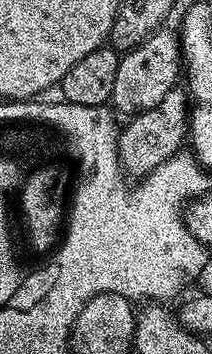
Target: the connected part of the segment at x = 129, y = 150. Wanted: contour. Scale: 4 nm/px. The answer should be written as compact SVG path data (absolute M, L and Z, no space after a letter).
M176 89L167 94L161 105L140 111L128 118L119 132L119 162L128 176L142 177L157 169L167 159L180 154L189 135L189 95L186 90Z

